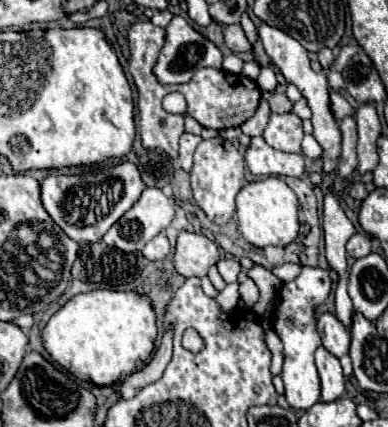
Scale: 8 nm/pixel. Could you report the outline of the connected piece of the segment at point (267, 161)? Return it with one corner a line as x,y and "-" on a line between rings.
252,137
250,147
244,153
246,165
254,175
288,175
302,177
304,159
302,155
292,155
276,151
262,137

